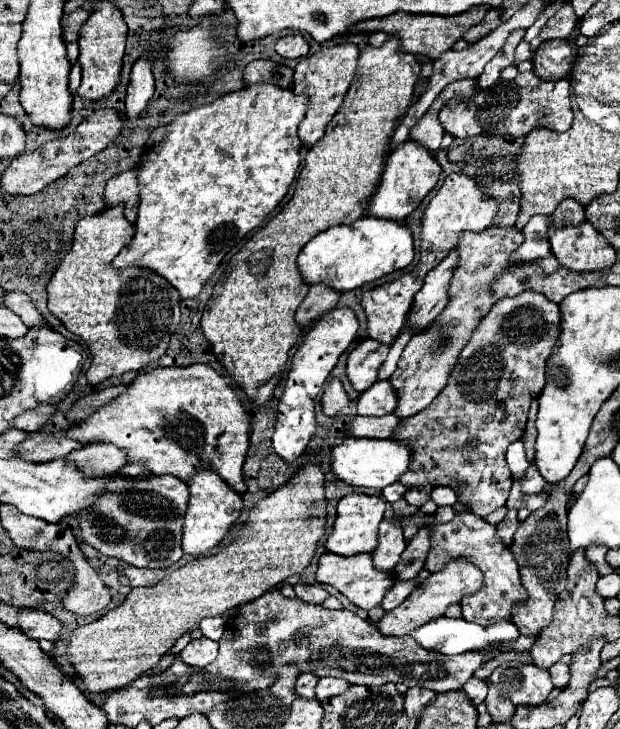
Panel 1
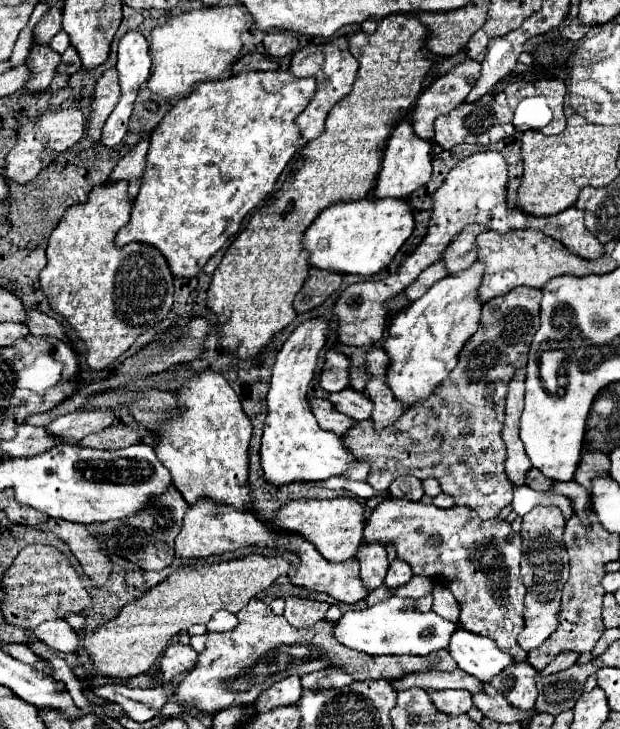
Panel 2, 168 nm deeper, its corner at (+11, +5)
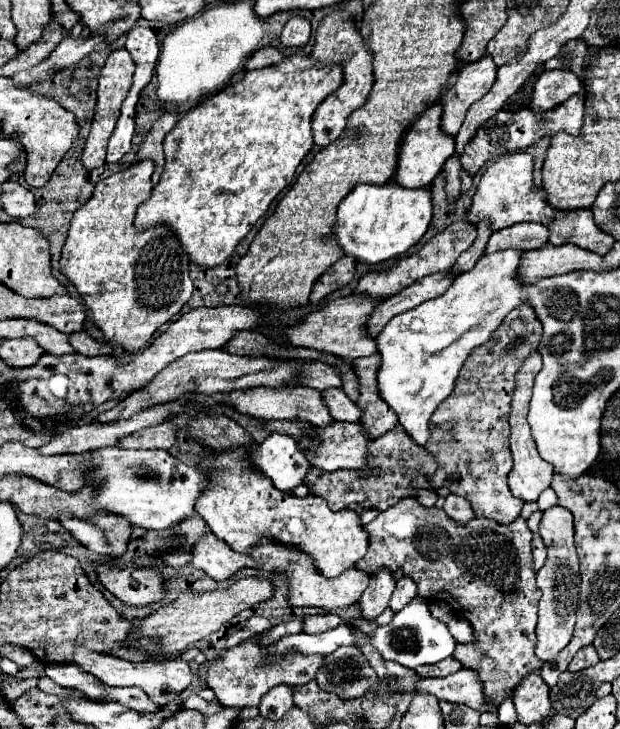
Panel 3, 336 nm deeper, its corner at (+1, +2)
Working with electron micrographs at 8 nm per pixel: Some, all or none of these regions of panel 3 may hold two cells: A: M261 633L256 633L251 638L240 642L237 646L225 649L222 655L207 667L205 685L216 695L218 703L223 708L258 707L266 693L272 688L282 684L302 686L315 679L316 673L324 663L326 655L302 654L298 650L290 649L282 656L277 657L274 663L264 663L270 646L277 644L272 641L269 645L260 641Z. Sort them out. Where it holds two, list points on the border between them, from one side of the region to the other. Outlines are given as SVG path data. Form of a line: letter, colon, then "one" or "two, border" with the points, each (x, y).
A: one

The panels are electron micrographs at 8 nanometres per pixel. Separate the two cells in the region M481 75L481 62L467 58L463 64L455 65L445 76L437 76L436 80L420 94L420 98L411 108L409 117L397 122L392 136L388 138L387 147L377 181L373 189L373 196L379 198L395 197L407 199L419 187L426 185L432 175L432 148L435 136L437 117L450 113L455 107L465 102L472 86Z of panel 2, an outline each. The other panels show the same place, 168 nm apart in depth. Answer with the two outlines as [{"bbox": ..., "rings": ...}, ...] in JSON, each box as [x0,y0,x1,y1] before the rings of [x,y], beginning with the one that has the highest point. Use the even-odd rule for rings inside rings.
[{"bbox":[409,58,481,141],"rings":[[[467,58],[463,64],[455,65],[455,68],[452,68],[451,72],[448,72],[447,75],[437,76],[430,87],[421,92],[420,98],[415,103],[415,107],[411,108],[409,117],[413,125],[414,134],[421,139],[426,139],[428,141],[434,140],[434,122],[436,122],[437,117],[450,113],[455,107],[464,103],[470,90],[472,90],[472,86],[475,85],[480,75],[481,62]]]},{"bbox":[372,117,433,199],"rings":[[[410,117],[398,121],[392,136],[388,138],[382,165],[380,172],[378,172],[372,195],[379,198],[395,197],[396,199],[407,199],[419,187],[426,185],[430,181],[433,172],[433,143],[433,140],[421,139],[414,134]]]}]

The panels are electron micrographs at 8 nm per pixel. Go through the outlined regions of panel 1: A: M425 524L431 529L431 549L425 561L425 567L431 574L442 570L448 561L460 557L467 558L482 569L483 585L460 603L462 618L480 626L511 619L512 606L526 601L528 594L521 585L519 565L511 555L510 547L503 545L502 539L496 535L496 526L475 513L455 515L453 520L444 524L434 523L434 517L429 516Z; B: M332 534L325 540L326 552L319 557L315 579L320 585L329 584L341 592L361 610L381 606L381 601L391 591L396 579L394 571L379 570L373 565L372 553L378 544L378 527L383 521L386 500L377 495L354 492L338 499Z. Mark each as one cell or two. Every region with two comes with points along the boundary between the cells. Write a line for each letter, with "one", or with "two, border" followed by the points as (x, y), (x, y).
A: one
B: two, border (326, 551), (332, 551), (340, 555), (354, 555), (362, 552), (371, 553)

